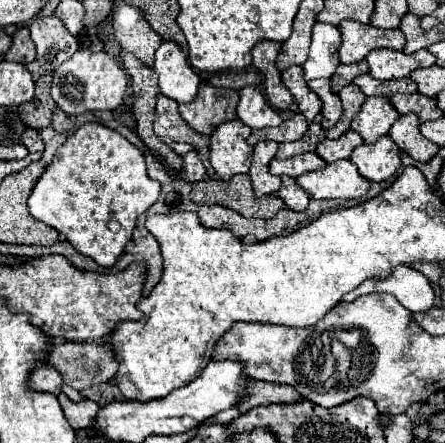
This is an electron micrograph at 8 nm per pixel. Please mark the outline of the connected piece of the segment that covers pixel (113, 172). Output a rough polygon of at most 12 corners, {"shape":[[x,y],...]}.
{"shape":[[100,123],[56,151],[34,219],[112,267],[158,199],[144,155]]}

